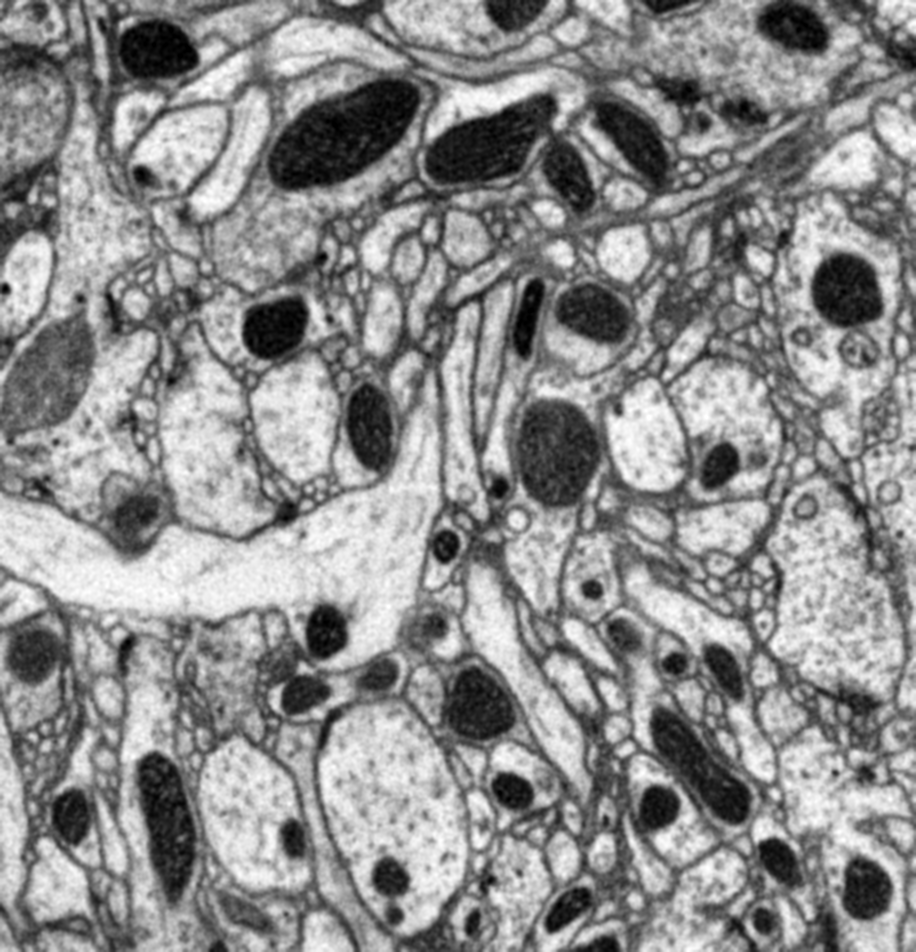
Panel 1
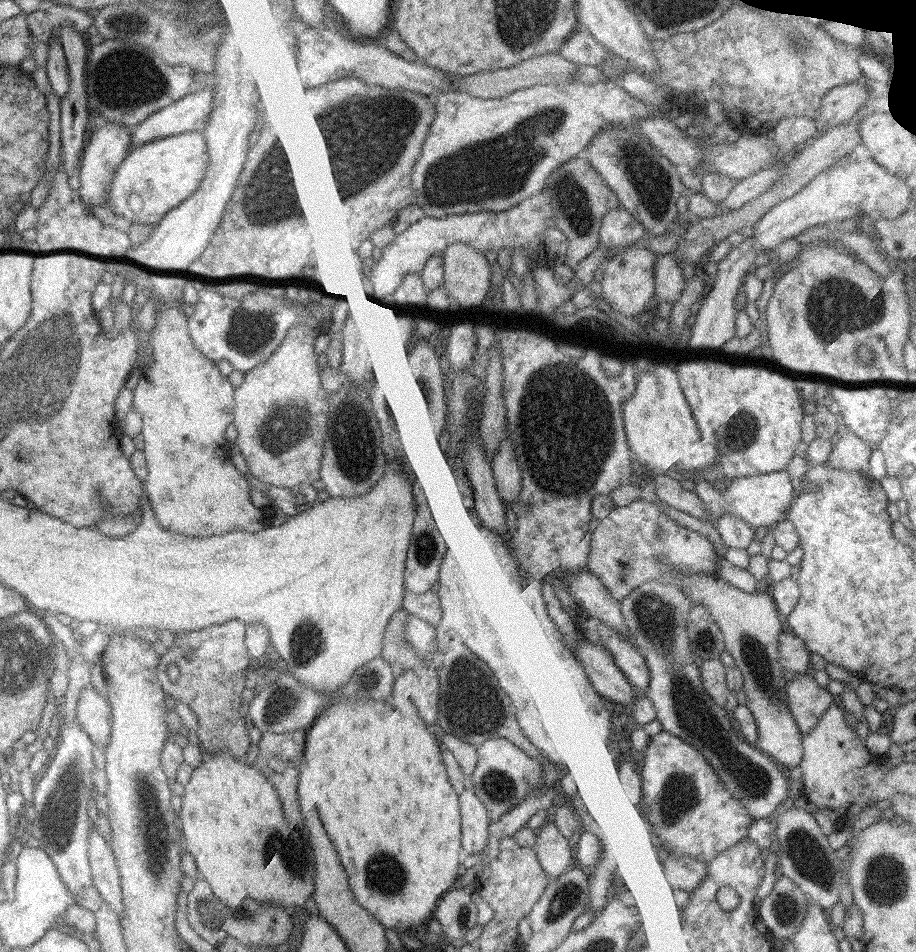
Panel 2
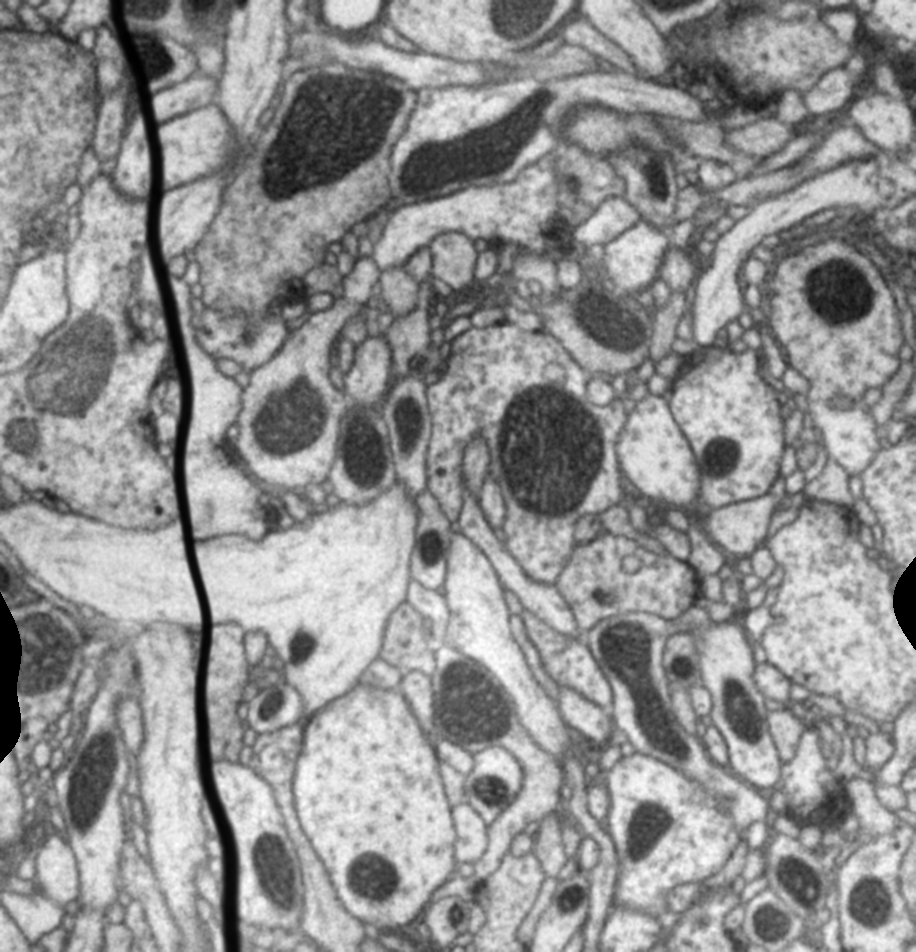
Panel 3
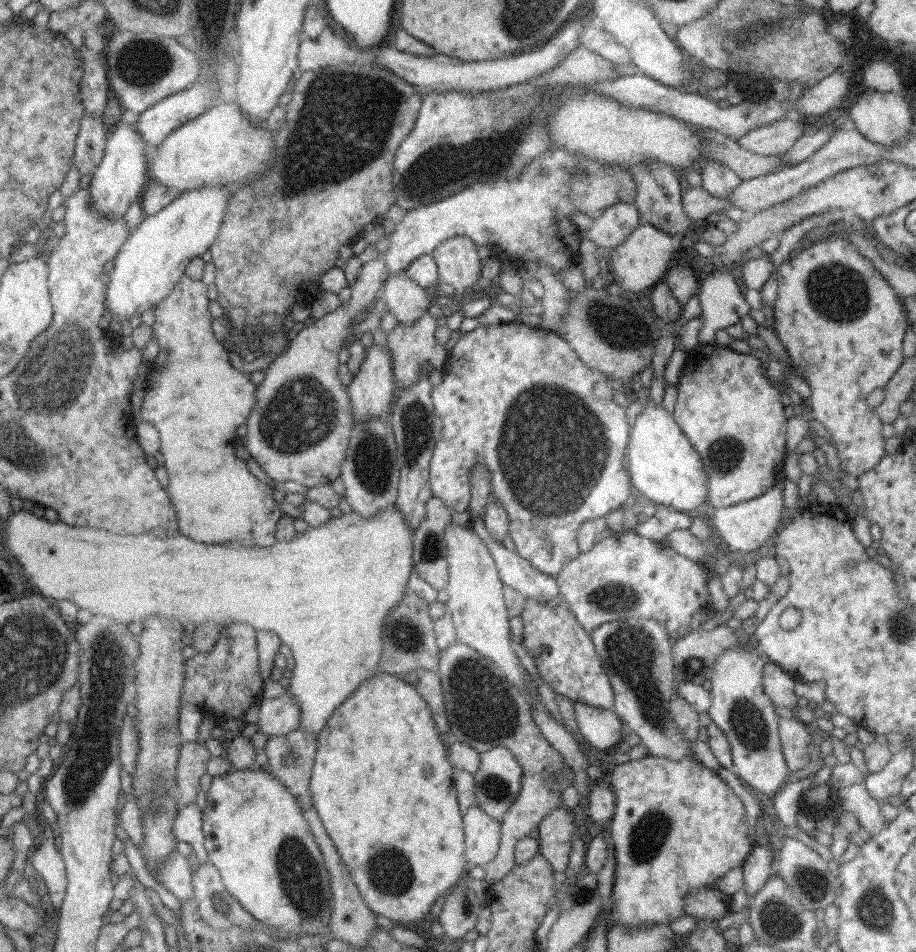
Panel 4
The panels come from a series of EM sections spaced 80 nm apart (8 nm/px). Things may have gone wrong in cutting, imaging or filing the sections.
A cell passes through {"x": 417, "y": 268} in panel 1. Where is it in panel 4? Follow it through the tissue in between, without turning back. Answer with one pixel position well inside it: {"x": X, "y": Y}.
{"x": 408, "y": 302}

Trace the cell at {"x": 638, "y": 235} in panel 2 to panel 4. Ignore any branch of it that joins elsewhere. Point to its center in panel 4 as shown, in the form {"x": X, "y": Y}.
{"x": 618, "y": 222}

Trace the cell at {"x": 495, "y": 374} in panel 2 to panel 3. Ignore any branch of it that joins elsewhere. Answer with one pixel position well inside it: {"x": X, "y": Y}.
{"x": 476, "y": 464}

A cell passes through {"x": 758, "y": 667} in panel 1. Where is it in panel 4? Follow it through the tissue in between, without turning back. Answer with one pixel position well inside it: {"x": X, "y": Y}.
{"x": 780, "y": 688}

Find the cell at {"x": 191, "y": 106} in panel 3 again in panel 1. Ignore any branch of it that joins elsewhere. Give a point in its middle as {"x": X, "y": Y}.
{"x": 304, "y": 43}

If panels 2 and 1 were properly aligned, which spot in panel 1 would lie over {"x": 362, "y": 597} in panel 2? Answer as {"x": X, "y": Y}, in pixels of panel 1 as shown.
{"x": 376, "y": 593}

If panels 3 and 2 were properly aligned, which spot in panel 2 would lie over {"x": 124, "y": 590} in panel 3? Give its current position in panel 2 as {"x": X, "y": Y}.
{"x": 94, "y": 595}

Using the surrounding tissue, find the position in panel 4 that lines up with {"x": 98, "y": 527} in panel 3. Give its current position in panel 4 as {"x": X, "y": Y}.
{"x": 86, "y": 529}

